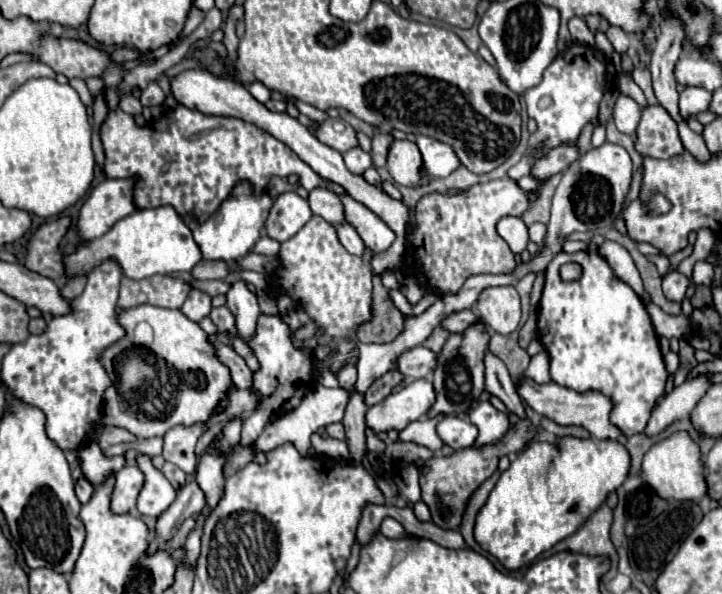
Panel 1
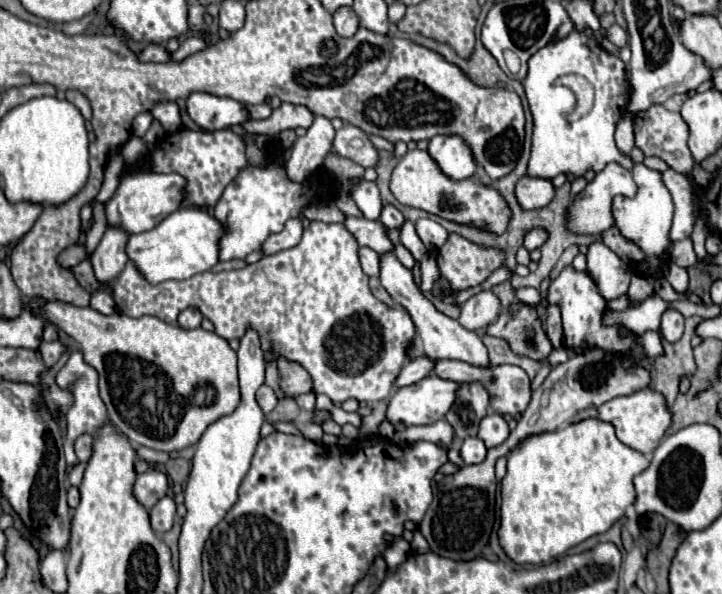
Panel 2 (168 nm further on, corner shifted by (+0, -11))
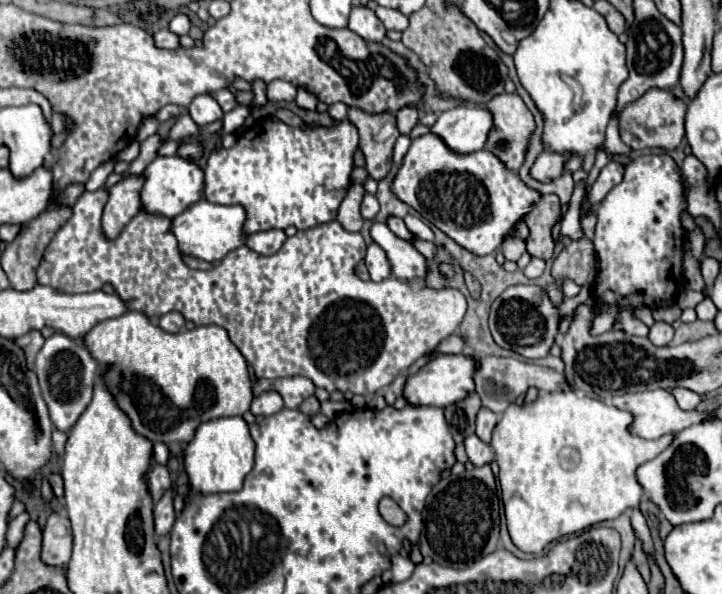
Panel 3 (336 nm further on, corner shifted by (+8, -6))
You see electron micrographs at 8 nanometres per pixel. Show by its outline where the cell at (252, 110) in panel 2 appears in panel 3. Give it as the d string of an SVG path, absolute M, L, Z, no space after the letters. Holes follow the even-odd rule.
M220 90L216 94L216 100L218 100L218 104L220 104L220 108L224 112L230 112L230 110L234 110L238 106L238 100L236 100L236 96L230 90Z

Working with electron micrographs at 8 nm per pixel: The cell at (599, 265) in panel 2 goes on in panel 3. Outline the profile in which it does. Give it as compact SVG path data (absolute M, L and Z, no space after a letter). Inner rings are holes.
M586 180L576 182L574 194L572 194L572 200L570 200L570 206L568 206L568 212L566 212L564 218L562 218L560 236L568 236L568 238L572 238L572 240L582 238L582 228L580 228L580 204L582 204L582 198L584 198L584 194L586 194L586 186L588 186Z

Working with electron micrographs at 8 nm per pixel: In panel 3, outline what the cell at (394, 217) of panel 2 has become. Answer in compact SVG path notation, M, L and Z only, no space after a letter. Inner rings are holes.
M390 216L390 218L388 218L388 228L390 228L398 238L404 238L404 240L412 240L412 238L414 238L414 236L408 232L408 228L404 226L404 220L402 220L402 218Z

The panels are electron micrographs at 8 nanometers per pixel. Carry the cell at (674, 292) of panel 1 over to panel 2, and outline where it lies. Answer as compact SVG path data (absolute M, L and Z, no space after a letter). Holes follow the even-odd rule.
M668 309L662 315L662 323L660 323L660 329L658 331L660 331L660 335L666 341L670 341L670 343L678 341L682 337L682 333L684 333L684 317L680 315L680 311Z

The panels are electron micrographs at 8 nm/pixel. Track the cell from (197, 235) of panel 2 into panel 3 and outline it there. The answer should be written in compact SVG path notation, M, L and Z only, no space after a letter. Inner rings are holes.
M202 198L190 204L182 214L172 218L170 232L176 236L180 256L216 262L216 260L222 260L230 250L244 244L244 234L242 234L244 218L246 214L242 206L220 206Z

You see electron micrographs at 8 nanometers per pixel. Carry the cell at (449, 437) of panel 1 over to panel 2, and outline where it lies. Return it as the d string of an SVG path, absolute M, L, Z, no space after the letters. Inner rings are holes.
M466 437L464 445L462 445L462 459L466 465L476 465L482 463L486 459L486 445L482 439L478 437Z

